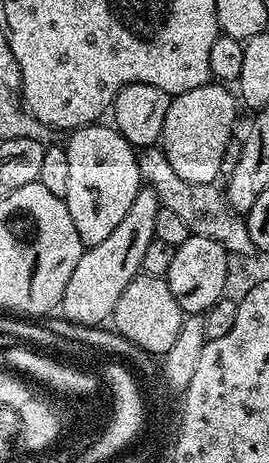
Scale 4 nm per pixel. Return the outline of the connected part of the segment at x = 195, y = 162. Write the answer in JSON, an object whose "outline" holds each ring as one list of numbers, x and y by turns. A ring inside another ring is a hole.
{"outline":[[209,84,190,88,190,92,182,92,172,98,170,108,166,112,166,124,162,124,159,145,164,151,166,160,182,180,190,180,190,184,213,184,217,181,216,177,221,177,224,169,224,157,226,148,234,140,232,125,236,122,236,106,238,98,232,94,227,85]]}

